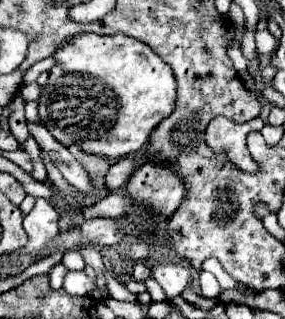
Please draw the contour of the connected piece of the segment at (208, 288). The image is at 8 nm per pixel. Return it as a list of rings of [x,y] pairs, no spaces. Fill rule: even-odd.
[[[201,272],[201,276],[199,276],[199,286],[201,286],[201,296],[219,300],[221,288],[219,288],[217,278],[215,278],[211,272]]]

